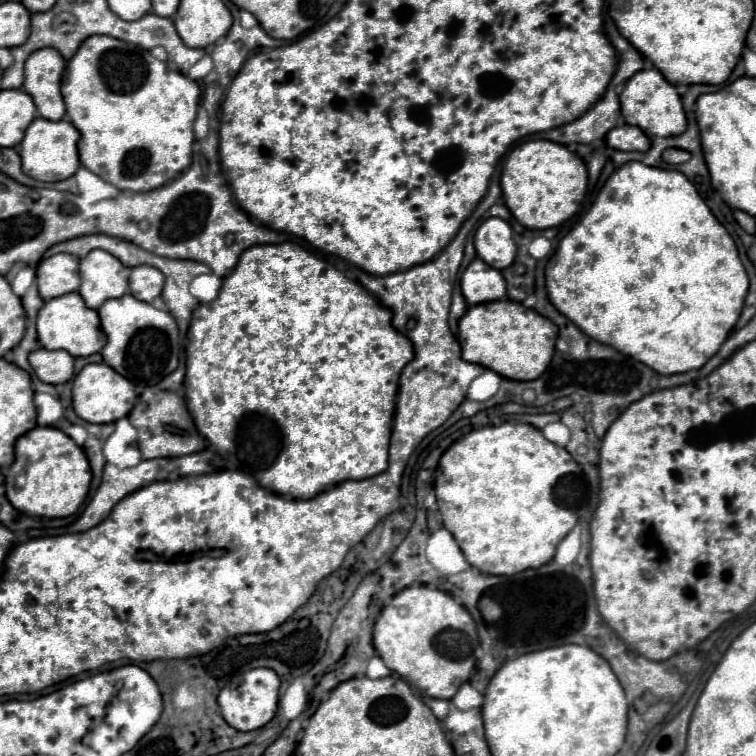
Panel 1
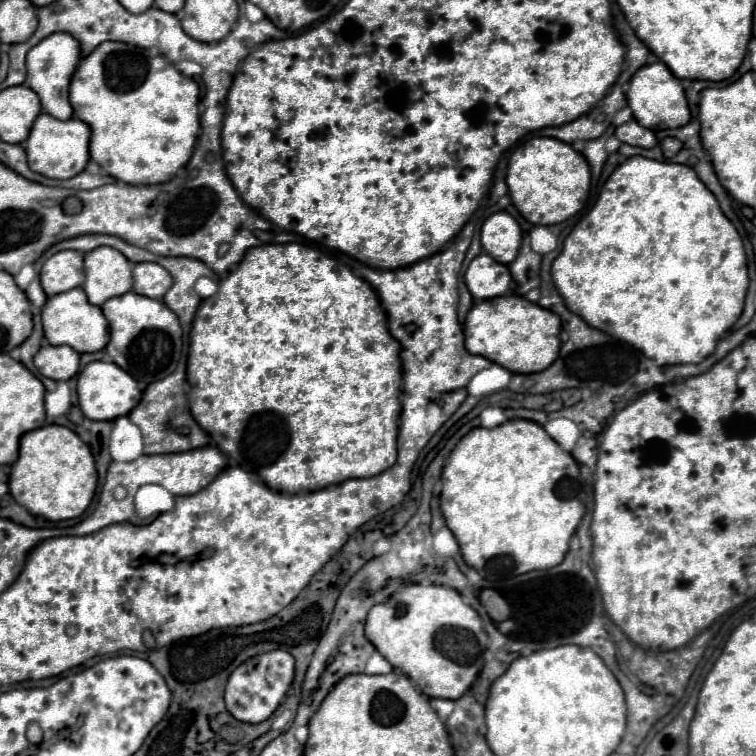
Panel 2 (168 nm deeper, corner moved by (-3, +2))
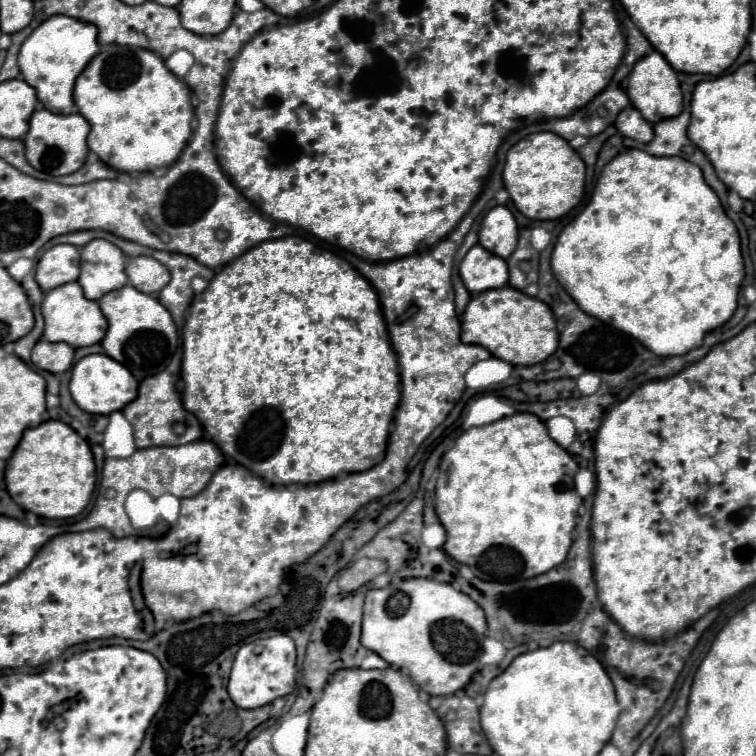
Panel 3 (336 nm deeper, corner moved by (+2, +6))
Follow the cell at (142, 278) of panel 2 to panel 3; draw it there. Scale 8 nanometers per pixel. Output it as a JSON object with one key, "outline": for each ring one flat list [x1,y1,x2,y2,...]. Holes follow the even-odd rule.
{"outline":[[133,257,127,263,127,283,143,293,159,293,169,279,169,271,157,259]]}

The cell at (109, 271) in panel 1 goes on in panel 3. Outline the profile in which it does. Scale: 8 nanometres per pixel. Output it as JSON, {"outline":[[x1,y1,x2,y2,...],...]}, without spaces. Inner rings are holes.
{"outline":[[93,239,81,249,79,285,87,299,97,301,125,283,125,255,119,247,105,239]]}

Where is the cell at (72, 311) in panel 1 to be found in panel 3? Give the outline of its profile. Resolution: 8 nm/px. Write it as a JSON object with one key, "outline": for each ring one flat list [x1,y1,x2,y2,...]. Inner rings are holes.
{"outline":[[65,283,61,287,55,287,45,293,45,299,41,303,41,313,45,317,45,331,43,337,47,341,63,341,71,347,89,347,95,343,101,343,105,331,107,331,107,319,101,313,97,301,89,301,83,295,83,289,79,283]]}

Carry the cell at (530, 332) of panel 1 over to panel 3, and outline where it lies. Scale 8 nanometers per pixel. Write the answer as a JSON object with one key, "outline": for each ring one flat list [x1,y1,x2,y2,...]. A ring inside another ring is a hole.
{"outline":[[505,285,499,289,483,291,469,301,463,313,461,341,481,345,491,355,511,365,527,367,527,365,537,365,555,353,559,333,553,311,543,301]]}

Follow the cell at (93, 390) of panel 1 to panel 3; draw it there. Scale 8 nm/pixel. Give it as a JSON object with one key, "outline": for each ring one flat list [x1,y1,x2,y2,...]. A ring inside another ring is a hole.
{"outline":[[87,355,75,367,69,383,69,391,73,401,87,413,93,415,109,415,113,411,121,411,131,399,137,395,137,379,115,359,107,355]]}

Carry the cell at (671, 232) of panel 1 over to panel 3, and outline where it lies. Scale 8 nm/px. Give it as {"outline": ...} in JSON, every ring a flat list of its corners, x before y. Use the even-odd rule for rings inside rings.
{"outline":[[627,149,603,167,587,207,561,231,551,271,581,311,631,335,661,357,701,347,705,333,729,321,745,277,737,227,703,181,701,169,683,157,653,157,639,149]]}

